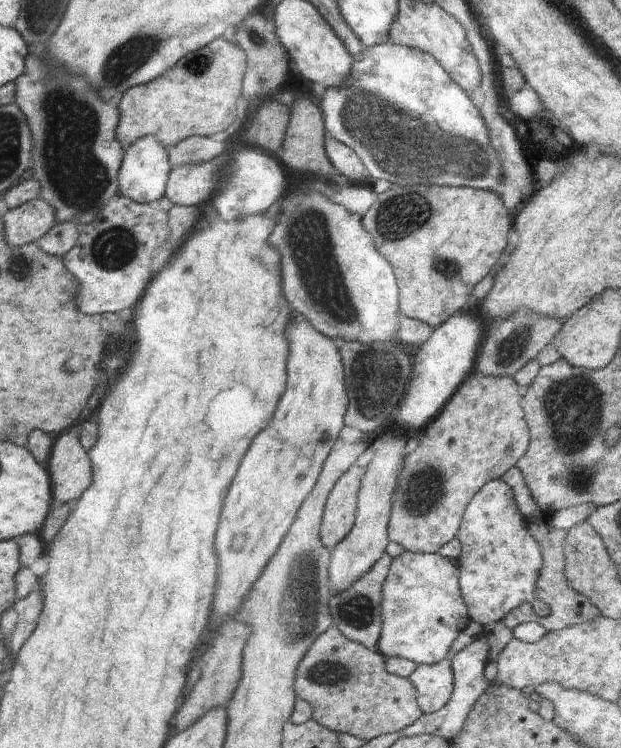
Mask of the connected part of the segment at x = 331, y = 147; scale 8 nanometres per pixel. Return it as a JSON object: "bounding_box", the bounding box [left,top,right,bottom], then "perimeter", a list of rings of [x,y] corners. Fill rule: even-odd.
{"bounding_box":[325,134,366,181],"perimeter":[[[325,134],[325,153],[341,179],[353,181],[366,175],[364,165],[349,146],[338,142],[332,135]]]}

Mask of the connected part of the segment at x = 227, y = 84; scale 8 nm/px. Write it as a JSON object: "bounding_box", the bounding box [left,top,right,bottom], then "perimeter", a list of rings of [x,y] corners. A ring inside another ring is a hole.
{"bounding_box":[116,37,246,150],"perimeter":[[[223,37],[215,38],[198,52],[180,58],[164,76],[128,89],[118,101],[116,138],[125,150],[144,135],[154,135],[166,149],[185,138],[212,136],[226,130],[241,110],[241,84],[246,72],[246,53]]]}

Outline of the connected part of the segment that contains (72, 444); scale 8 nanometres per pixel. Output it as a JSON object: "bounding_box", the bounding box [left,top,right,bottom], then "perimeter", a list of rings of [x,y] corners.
{"bounding_box":[47,429,92,504],"perimeter":[[[77,429],[54,437],[47,465],[50,467],[52,493],[59,504],[80,498],[92,482],[90,454],[83,446]]]}

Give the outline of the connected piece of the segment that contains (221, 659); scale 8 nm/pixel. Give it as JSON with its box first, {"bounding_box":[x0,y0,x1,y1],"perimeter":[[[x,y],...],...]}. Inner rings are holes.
{"bounding_box":[174,617,249,732],"perimeter":[[[226,617],[216,628],[214,638],[204,648],[202,660],[198,662],[202,676],[192,686],[190,696],[182,704],[182,708],[174,716],[174,728],[178,732],[186,730],[199,718],[214,709],[224,709],[233,697],[234,691],[238,688],[241,679],[241,666],[243,665],[243,648],[249,637],[249,625],[241,623],[232,617]]]}

